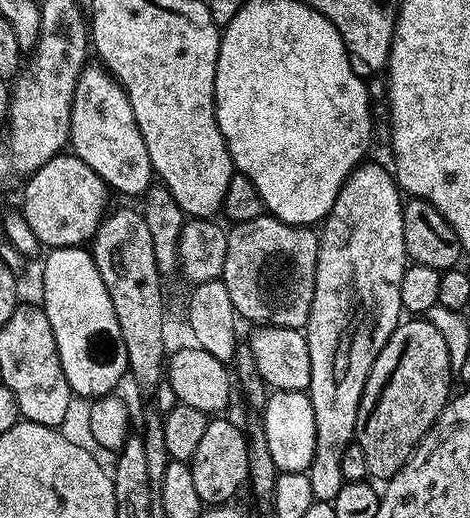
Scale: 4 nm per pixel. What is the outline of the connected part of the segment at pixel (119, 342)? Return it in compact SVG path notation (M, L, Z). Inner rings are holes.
M59 246L46 254L49 255L45 258L45 271L41 274L40 301L47 312L47 320L51 320L51 332L55 332L55 344L59 348L59 360L67 376L67 384L76 397L86 400L112 395L121 377L126 377L129 361L123 336L119 332L119 320L115 320L115 308L112 307L103 276L96 268L92 253L81 246Z

